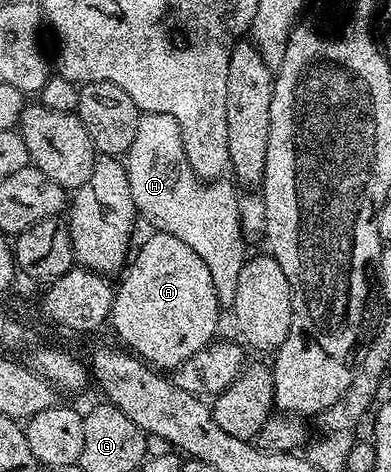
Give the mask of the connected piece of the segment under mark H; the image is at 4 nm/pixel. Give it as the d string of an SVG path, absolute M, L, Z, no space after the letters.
M147 112L139 115L136 138L126 152L124 163L135 213L141 219L143 216L153 231L172 234L172 238L180 238L180 242L192 246L192 250L204 258L208 274L212 274L212 286L216 286L219 305L233 305L236 278L248 259L248 245L240 226L239 193L234 192L235 185L199 180L184 154L180 126L172 114Z

